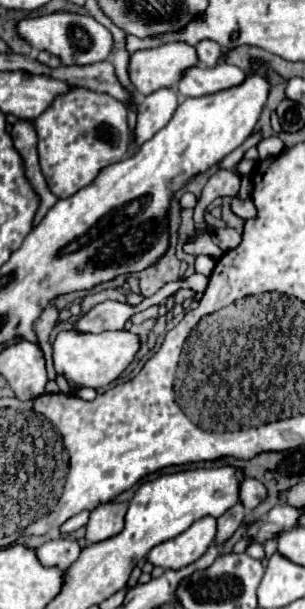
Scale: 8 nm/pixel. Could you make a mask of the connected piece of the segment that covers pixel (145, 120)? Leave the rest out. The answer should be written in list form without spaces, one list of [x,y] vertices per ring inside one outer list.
[[[162,88],[146,96],[138,106],[136,142],[144,144],[160,128],[164,128],[164,124],[168,124],[168,120],[172,118],[172,112],[176,112],[178,104],[180,104],[180,98],[172,88]]]

